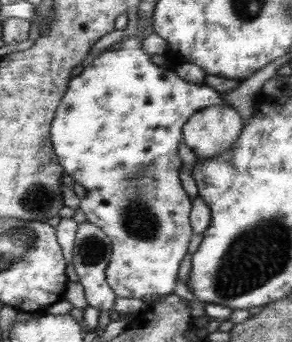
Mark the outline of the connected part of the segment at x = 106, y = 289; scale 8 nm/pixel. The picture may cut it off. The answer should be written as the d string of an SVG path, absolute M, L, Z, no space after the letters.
M88 220L81 224L74 264L80 275L80 282L87 290L91 307L110 310L119 297L107 277L115 244L100 227Z

